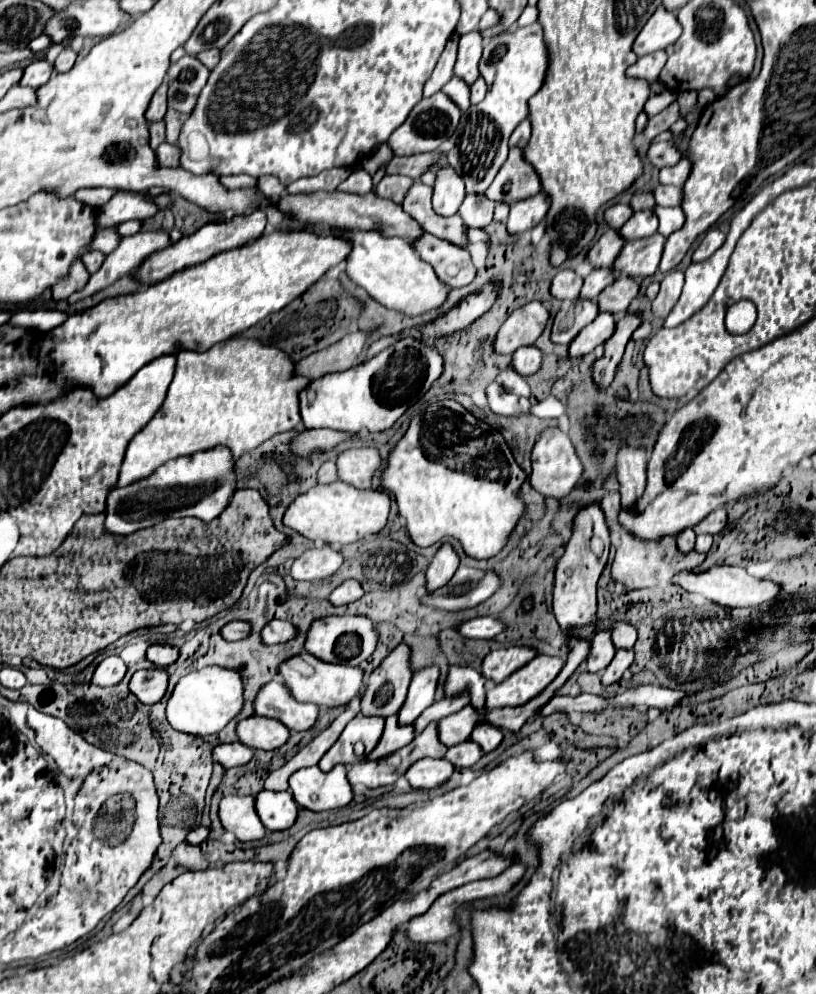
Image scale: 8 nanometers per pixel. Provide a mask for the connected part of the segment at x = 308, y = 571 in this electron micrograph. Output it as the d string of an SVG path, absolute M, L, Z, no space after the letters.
M313 547L305 551L299 559L295 559L291 567L291 577L295 581L317 581L331 577L343 563L339 551L329 547Z

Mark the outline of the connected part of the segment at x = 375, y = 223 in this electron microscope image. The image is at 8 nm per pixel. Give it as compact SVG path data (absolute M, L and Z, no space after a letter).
M315 191L315 193L299 193L299 195L283 195L277 199L277 207L285 215L297 221L309 221L309 223L319 223L325 227L341 227L341 229L357 229L357 231L379 231L381 235L387 237L403 237L411 245L421 239L425 233L421 225L405 215L403 207L399 203L393 203L389 199L381 199L373 193L365 195L351 195L351 193L341 193L341 191Z

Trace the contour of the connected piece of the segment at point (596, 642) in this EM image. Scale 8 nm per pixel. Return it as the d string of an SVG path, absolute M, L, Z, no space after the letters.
M609 629L597 631L593 635L593 651L587 659L587 671L597 673L597 671L605 669L611 663L613 653L615 653L615 647L613 647L613 641L611 641L611 631Z

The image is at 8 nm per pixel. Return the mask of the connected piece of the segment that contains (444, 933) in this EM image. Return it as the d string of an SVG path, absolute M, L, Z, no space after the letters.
M515 863L513 867L509 867L507 871L503 871L503 873L497 875L497 877L473 881L473 883L469 883L469 885L457 887L457 889L453 889L453 891L441 895L441 899L437 899L437 901L433 903L433 907L431 907L425 915L421 915L421 917L417 917L417 919L411 919L411 923L407 925L407 935L409 935L409 939L415 941L415 943L429 943L429 941L445 941L445 939L457 935L461 929L459 929L459 925L455 923L455 913L457 913L457 909L459 909L461 905L473 903L473 901L477 901L477 899L487 899L487 897L505 895L505 893L509 893L509 891L523 879L523 875L525 875L525 865Z

